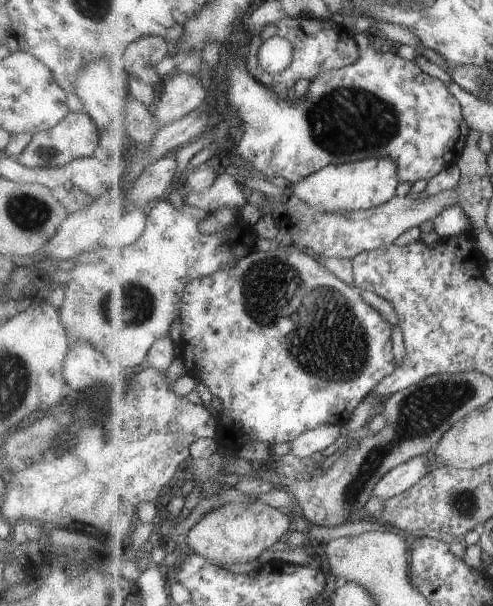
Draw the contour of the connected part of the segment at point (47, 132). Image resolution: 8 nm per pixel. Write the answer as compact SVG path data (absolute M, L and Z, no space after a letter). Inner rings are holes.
M68 110L67 114L57 124L32 134L31 140L27 142L27 146L23 148L23 152L19 154L16 161L27 168L59 168L59 166L63 166L67 162L77 160L77 158L91 156L97 146L97 141L97 128L91 122L91 118L85 113Z

